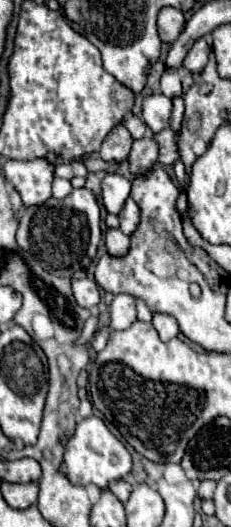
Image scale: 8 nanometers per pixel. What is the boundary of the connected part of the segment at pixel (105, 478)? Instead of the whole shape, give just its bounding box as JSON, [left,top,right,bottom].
[65,417,133,489]

